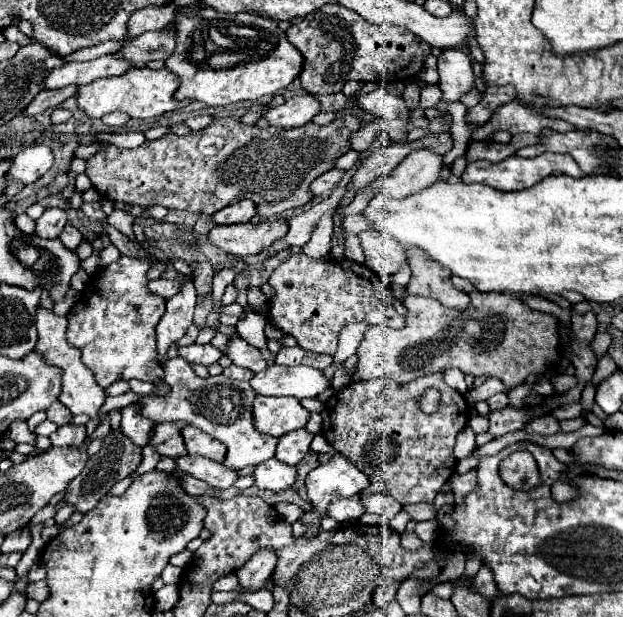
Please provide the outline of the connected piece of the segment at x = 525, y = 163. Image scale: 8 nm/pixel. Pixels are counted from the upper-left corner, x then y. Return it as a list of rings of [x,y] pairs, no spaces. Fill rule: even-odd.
[[[545,151],[545,153],[541,153],[541,155],[533,157],[533,159],[523,159],[519,155],[511,155],[501,163],[473,161],[473,163],[467,163],[467,169],[463,171],[461,179],[465,183],[483,183],[483,185],[489,185],[489,187],[499,189],[499,191],[519,191],[519,189],[533,187],[535,183],[539,183],[541,179],[545,179],[549,175],[559,175],[559,173],[565,173],[565,175],[575,177],[575,179],[589,177],[577,167],[575,159],[569,153],[549,153],[549,151]]]

